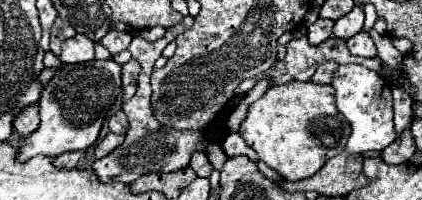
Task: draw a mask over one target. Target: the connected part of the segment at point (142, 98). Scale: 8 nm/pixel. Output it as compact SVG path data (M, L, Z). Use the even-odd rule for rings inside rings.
M185 16L181 24L175 25L173 28L169 28L165 32L165 36L157 42L145 42L139 34L133 36L133 42L129 46L129 52L133 54L133 58L141 64L141 74L139 74L139 84L137 84L137 92L131 100L127 100L123 104L123 112L127 114L129 118L129 128L125 132L125 142L121 146L117 146L117 150L113 150L111 154L107 154L105 158L101 160L95 160L93 162L93 172L99 176L99 182L103 184L131 184L135 182L139 176L143 174L149 174L149 172L173 172L173 170L179 170L179 168L185 168L189 166L189 158L191 158L191 152L195 150L203 150L203 142L213 138L213 140L219 140L217 138L217 130L221 128L221 122L225 120L225 114L219 116L211 126L207 126L205 130L201 132L191 132L191 130L185 130L185 132L179 132L179 130L167 130L167 126L163 128L163 124L159 124L159 120L153 116L151 112L151 84L149 84L149 76L153 72L153 64L155 60L161 56L163 48L169 44L169 42L175 40L175 38L184 31L185 28L189 28L193 24L194 18L191 16Z

